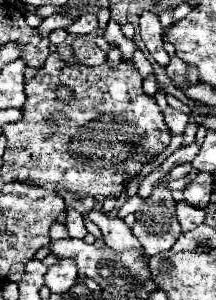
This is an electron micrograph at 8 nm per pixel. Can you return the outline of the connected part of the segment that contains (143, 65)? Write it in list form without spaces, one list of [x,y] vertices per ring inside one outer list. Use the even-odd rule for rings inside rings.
[[[136,49],[135,52],[133,53],[133,62],[136,68],[138,68],[142,78],[146,78],[149,76],[155,77],[155,73],[152,65],[146,59],[146,57],[144,56],[141,50]]]

